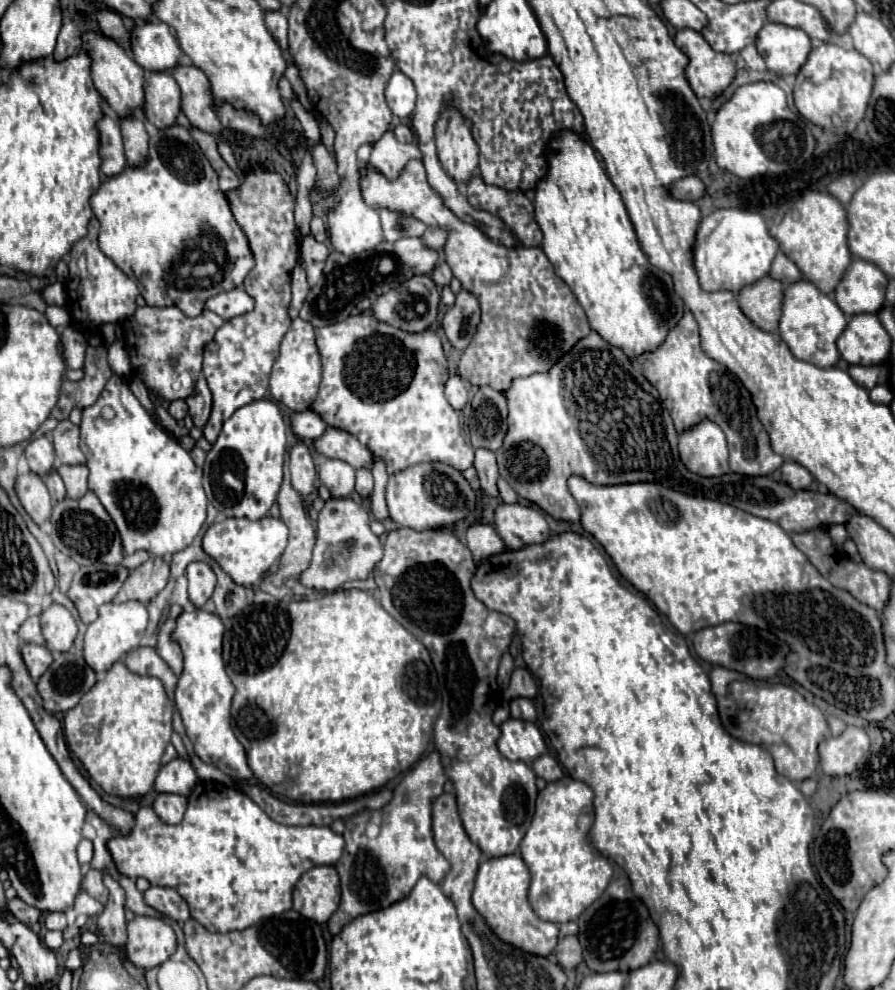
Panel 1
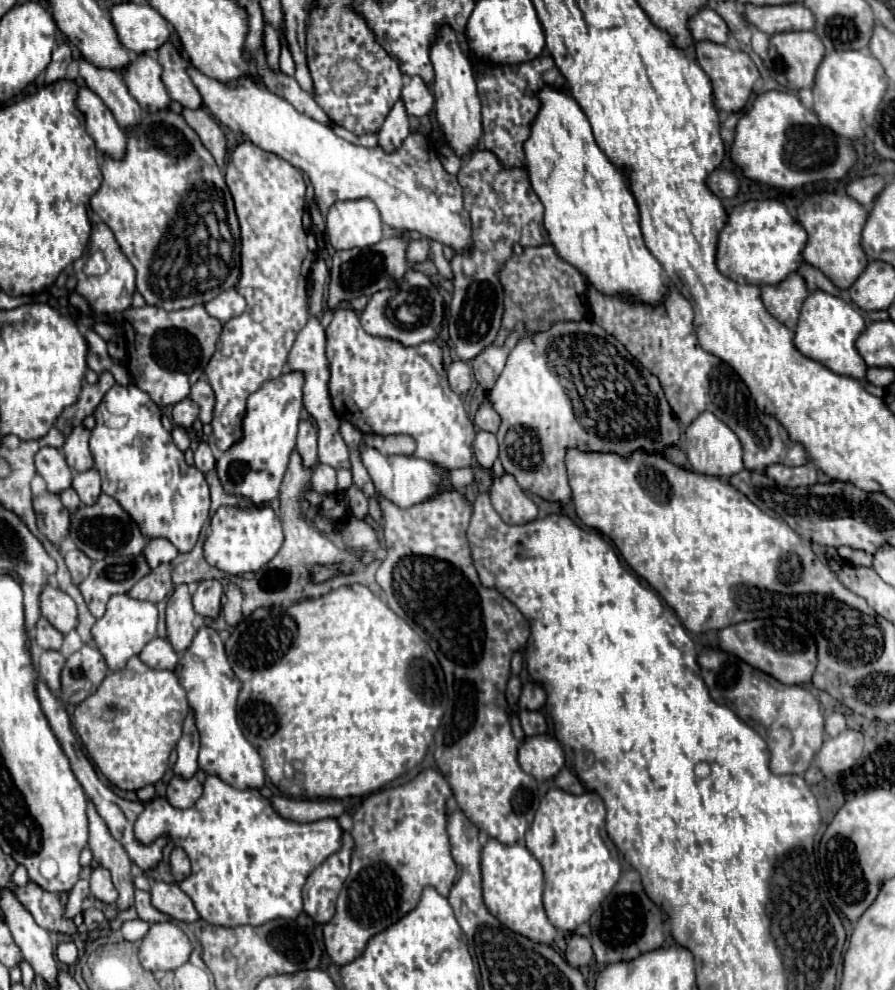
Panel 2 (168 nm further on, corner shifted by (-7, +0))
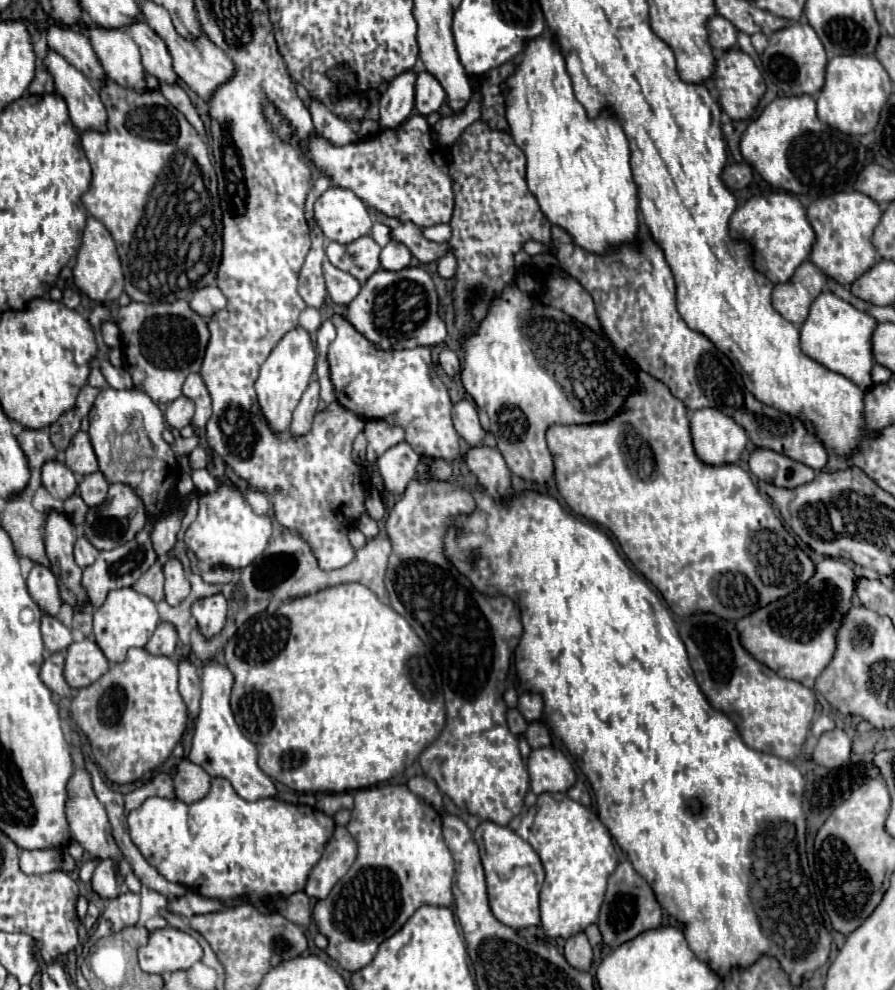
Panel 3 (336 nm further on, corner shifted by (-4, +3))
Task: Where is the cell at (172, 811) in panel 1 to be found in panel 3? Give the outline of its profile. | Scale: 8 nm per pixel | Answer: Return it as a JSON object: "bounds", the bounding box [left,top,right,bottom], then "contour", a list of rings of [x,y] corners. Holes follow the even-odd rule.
{"bounds":[173,758,211,804],"contour":[[[183,758],[177,764],[177,772],[173,776],[175,796],[187,804],[201,800],[211,788],[211,776],[191,760]]]}

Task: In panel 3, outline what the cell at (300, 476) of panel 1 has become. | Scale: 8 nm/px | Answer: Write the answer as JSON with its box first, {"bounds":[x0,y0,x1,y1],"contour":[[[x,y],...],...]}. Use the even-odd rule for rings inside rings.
{"bounds":[289,382,319,436],"contour":[[[311,382],[293,412],[293,422],[289,428],[291,436],[305,436],[311,430],[313,416],[317,412],[317,404],[319,404],[319,384]]]}

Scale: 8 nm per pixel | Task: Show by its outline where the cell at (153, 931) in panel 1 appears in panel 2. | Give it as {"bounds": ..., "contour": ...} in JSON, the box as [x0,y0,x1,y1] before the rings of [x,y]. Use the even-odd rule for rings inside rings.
{"bounds":[140,923,192,971],"contour":[[[154,923],[140,941],[140,963],[148,971],[172,971],[190,959],[192,943],[174,923]]]}

